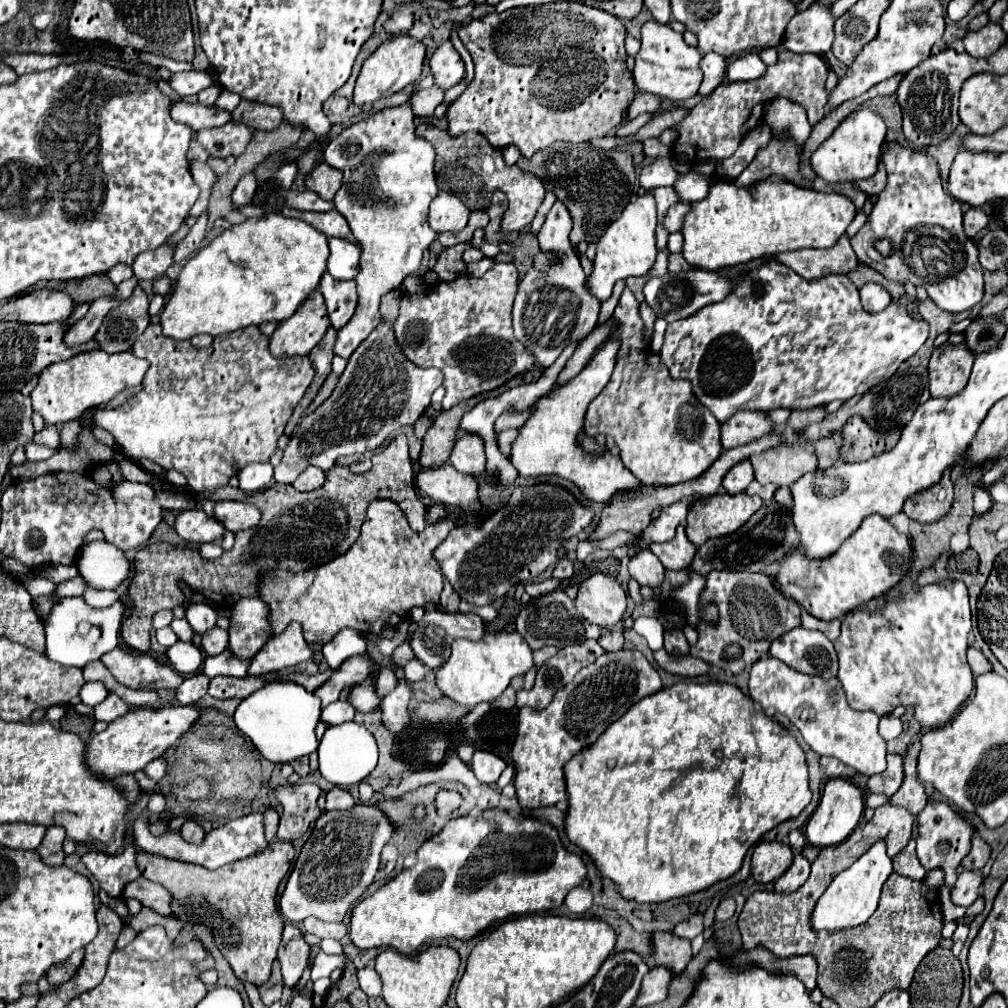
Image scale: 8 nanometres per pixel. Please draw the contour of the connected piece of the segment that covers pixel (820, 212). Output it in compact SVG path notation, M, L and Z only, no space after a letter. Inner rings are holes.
M768 177L752 183L752 187L738 187L728 181L718 181L710 187L708 195L702 201L690 203L690 211L686 213L684 225L680 229L684 237L682 257L694 269L718 271L718 269L734 267L738 263L748 263L764 255L774 255L774 253L796 251L804 247L828 249L842 237L842 233L846 231L854 215L856 215L856 207L844 195L804 189L804 187L792 185L784 177Z

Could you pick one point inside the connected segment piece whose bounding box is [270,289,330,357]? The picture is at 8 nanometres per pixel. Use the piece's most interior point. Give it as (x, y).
(301, 333)

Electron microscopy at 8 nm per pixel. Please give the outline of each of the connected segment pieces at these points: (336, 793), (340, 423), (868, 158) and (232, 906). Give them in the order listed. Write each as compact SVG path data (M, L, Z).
M334 787L334 789L330 789L326 793L326 811L332 811L332 809L350 809L350 807L354 807L354 803L356 801L352 799L352 795L346 789Z
M390 291L382 297L380 325L356 347L332 395L314 413L302 417L284 449L280 465L274 467L276 481L292 483L308 463L318 463L320 469L328 471L342 455L376 451L392 433L410 429L426 411L432 393L442 385L442 373L438 369L420 369L412 365L412 361L404 357L400 345L396 345L392 321L396 321L400 297L400 291Z
M858 109L852 115L848 115L838 129L814 151L810 165L814 173L830 183L842 183L842 181L856 181L856 179L868 179L876 173L880 147L886 139L886 125L884 121L868 109Z
M274 841L266 851L256 853L244 861L228 863L214 871L192 863L154 857L148 853L140 853L136 859L146 879L164 885L172 893L172 909L176 915L186 917L188 911L192 919L204 921L214 929L216 945L240 981L254 985L268 981L276 951L280 947L280 933L284 929L284 919L276 911L274 899L278 883L294 861L292 843Z

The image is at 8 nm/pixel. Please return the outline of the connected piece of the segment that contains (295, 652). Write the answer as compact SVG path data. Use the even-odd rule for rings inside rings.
M290 623L284 633L274 635L266 645L252 657L248 675L264 675L270 671L282 671L296 663L308 661L312 657L312 647L302 637L300 623Z

